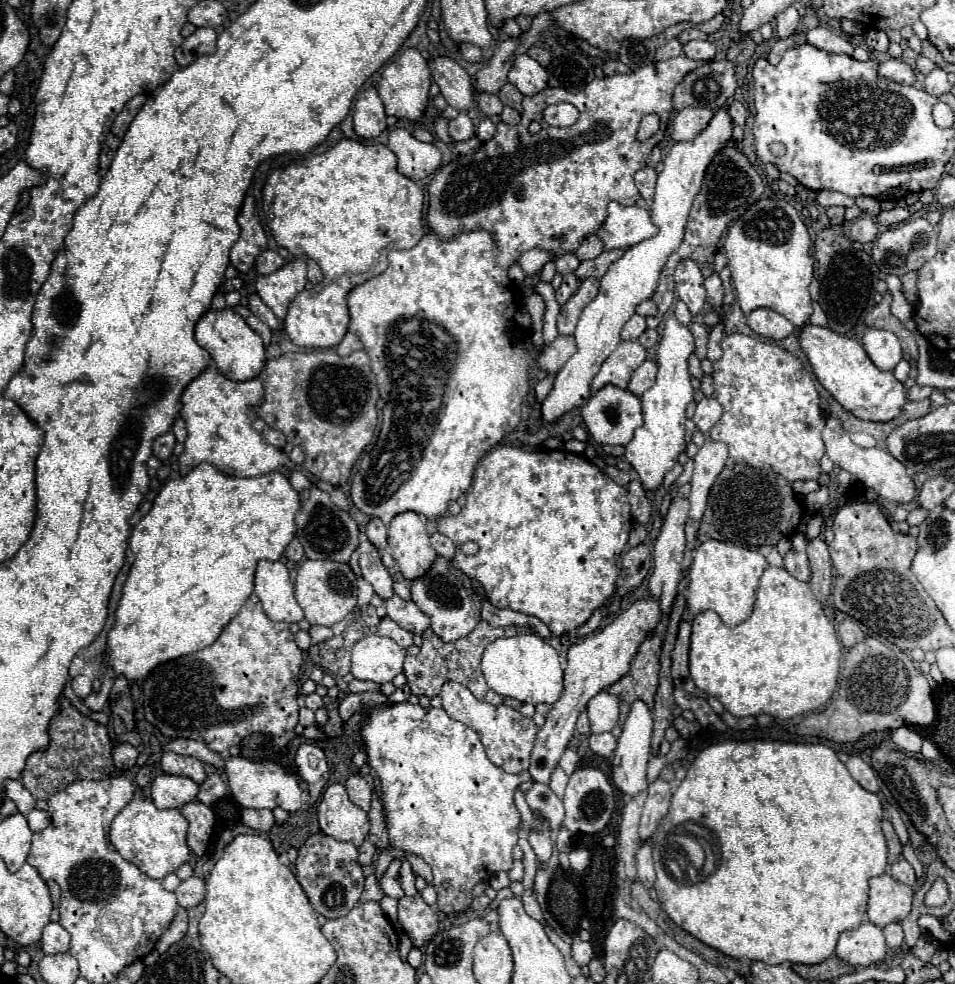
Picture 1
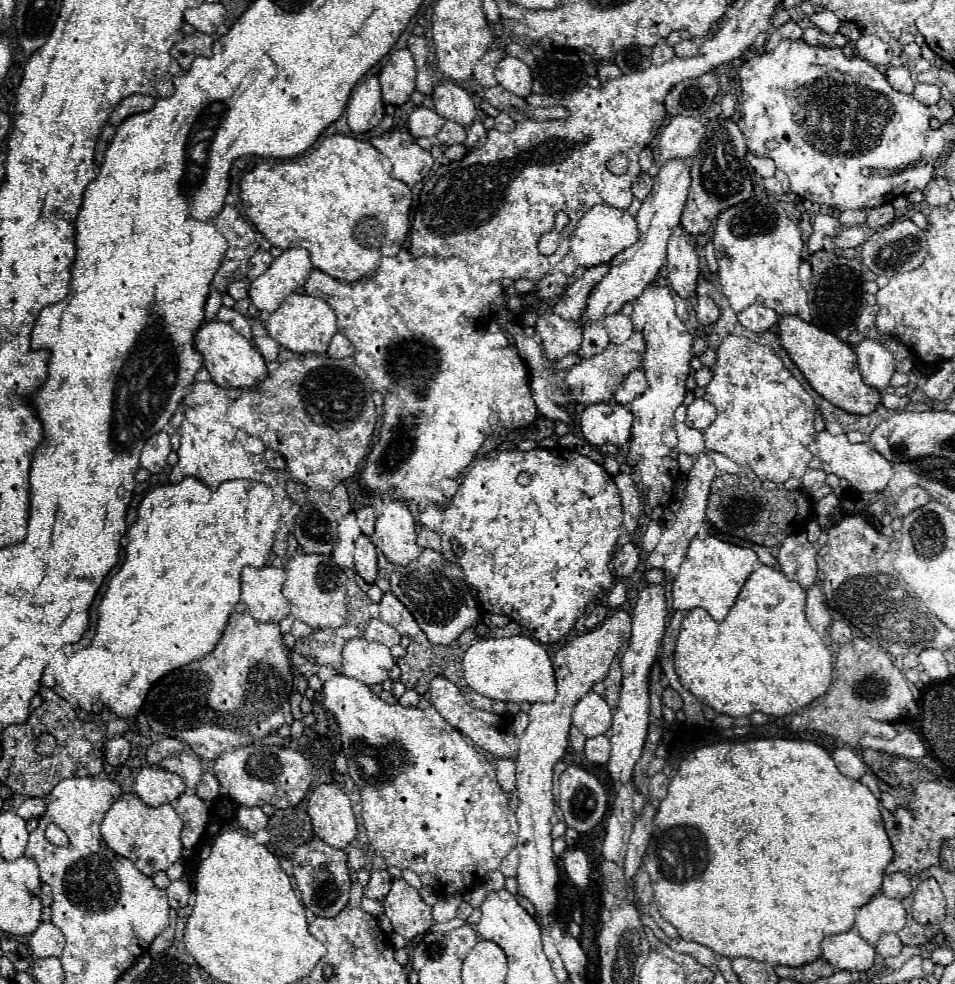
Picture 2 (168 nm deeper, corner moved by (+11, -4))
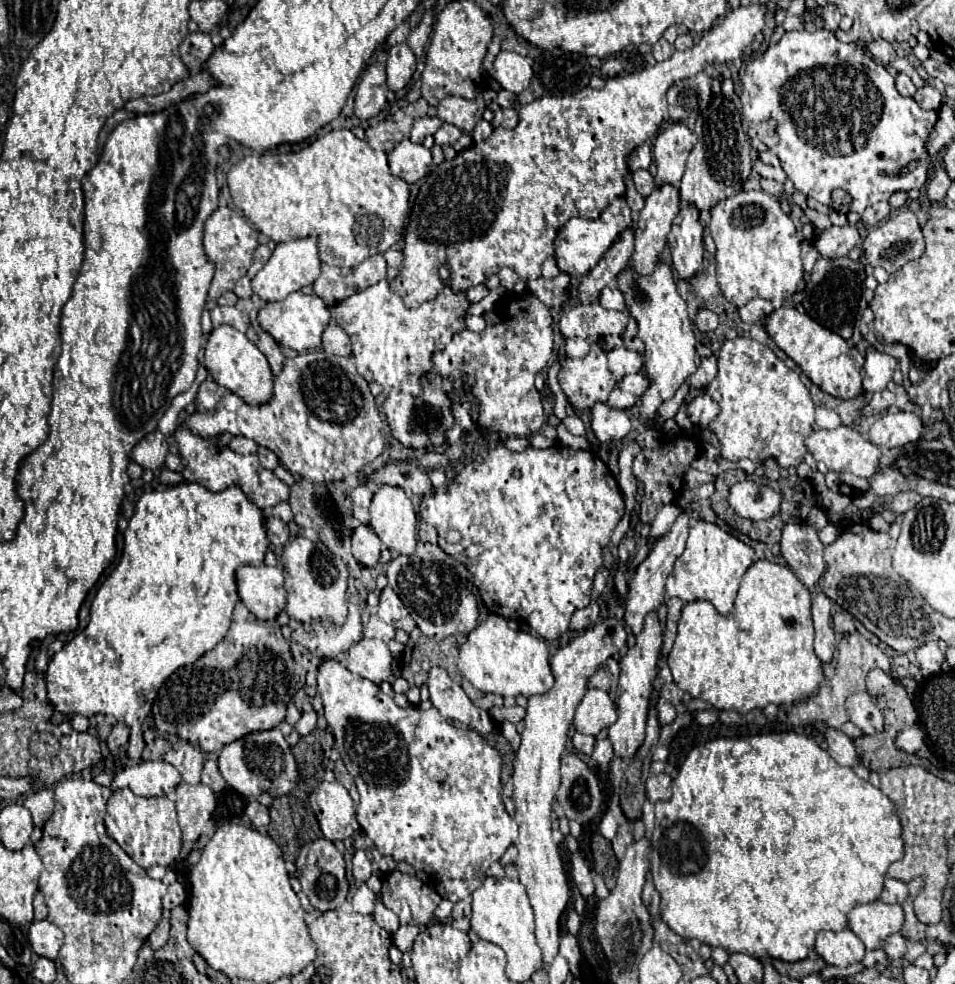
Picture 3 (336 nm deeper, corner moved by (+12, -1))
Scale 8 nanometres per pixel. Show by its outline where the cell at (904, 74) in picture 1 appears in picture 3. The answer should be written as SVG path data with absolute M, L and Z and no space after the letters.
M906 74L896 76L896 88L902 96L914 96L914 92L916 92L916 86L912 84L912 80Z

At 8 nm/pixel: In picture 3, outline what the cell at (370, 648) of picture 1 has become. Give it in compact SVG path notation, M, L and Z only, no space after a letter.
M362 638L358 644L350 648L346 668L354 674L360 674L362 678L372 680L374 684L380 684L388 680L388 676L392 674L390 664L392 664L392 654L386 642Z

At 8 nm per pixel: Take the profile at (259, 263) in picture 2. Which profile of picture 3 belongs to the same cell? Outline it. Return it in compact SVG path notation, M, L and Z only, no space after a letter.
M258 246L256 248L256 252L254 252L254 260L252 260L252 266L248 268L248 276L250 278L254 278L256 274L258 274L258 270L262 270L262 266L268 262L268 258L270 258L270 250L268 250L268 246Z

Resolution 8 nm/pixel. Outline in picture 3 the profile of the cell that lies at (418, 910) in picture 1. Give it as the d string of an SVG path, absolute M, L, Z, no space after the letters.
M392 870L384 878L382 894L380 896L382 896L384 906L390 908L400 918L400 924L416 924L416 926L422 926L422 924L426 924L426 922L430 922L434 918L434 910L438 906L436 898L440 898L428 884L424 884L416 876L402 874L400 870Z

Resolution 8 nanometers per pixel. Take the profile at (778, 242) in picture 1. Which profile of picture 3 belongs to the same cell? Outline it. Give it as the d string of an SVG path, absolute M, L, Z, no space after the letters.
M746 190L720 200L710 214L708 228L716 244L716 276L724 298L736 306L752 298L770 300L776 308L784 306L804 276L801 259L804 238L788 214L782 212L778 198L762 190Z

